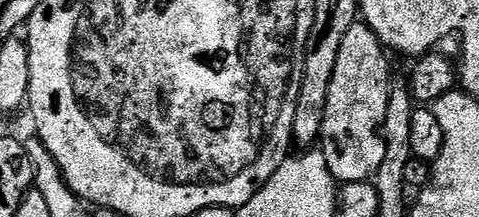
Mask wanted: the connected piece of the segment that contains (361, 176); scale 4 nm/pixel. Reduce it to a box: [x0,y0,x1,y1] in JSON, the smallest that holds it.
[320,22,392,185]

